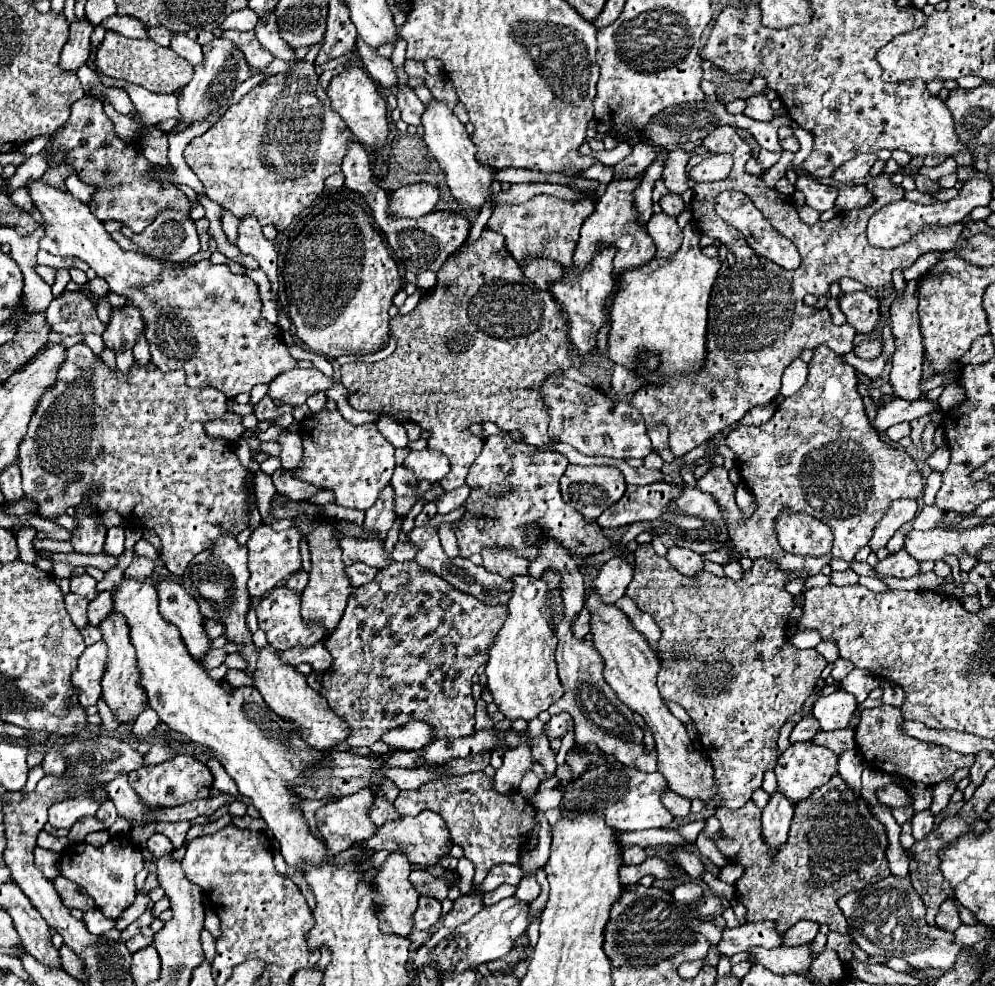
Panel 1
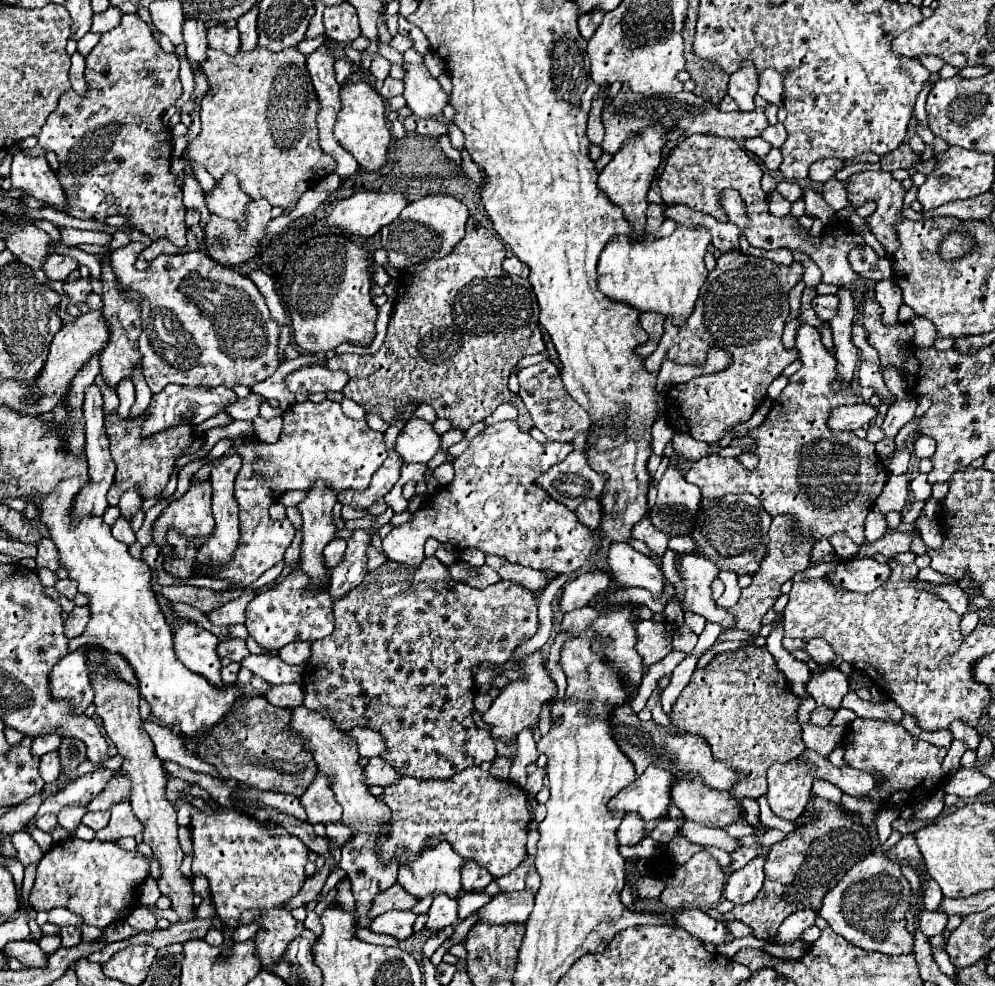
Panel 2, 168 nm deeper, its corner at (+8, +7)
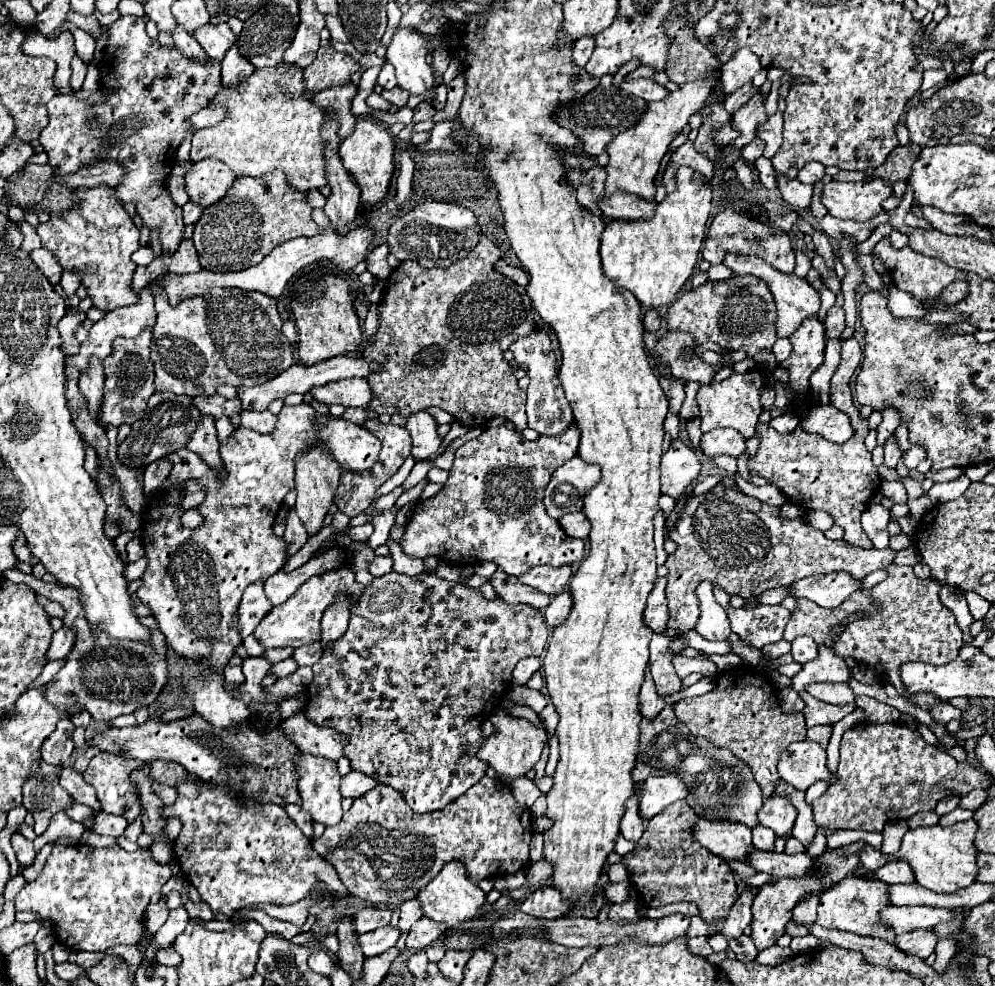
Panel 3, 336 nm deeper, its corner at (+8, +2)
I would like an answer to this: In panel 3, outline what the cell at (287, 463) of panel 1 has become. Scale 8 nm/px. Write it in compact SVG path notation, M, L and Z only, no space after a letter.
M249 410L241 412L241 426L247 426L247 428L257 430L261 434L273 432L275 420L277 420L277 416L273 416L269 410L265 410L265 412L249 412Z

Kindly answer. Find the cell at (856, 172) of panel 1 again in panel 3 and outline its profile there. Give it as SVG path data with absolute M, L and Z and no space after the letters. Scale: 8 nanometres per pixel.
M809 162L801 168L801 172L797 174L797 180L801 180L803 184L815 184L817 180L821 180L825 174L825 166L819 162Z

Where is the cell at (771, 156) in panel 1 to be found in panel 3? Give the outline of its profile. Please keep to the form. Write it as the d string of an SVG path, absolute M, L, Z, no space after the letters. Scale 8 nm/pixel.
M755 138L753 142L749 142L745 148L741 148L741 156L743 156L743 160L747 160L747 162L755 162L761 154L763 154L763 142L759 140L759 138Z

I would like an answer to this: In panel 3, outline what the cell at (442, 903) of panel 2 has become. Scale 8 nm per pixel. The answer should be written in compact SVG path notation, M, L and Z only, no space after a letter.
M423 916L421 920L417 920L409 934L407 934L407 948L409 950L423 950L427 948L431 942L435 942L439 938L439 934L447 928L447 924L439 924L427 916Z

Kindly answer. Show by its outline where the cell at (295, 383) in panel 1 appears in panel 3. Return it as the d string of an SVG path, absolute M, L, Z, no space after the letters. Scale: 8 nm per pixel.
M353 378L353 380L341 380L341 382L325 384L321 388L313 388L311 396L317 402L323 402L327 406L343 404L343 406L367 410L369 402L371 402L371 388L369 388L367 380Z

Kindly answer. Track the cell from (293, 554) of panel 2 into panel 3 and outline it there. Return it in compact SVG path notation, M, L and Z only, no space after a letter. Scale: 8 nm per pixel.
M293 508L287 512L287 524L285 524L285 534L283 534L283 540L287 544L287 556L291 554L297 554L303 544L307 542L307 530L303 528L299 516L293 512Z

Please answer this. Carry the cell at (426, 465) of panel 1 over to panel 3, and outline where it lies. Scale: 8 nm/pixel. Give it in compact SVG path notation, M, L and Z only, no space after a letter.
M417 412L407 418L405 426L413 438L413 458L425 460L429 458L439 446L441 446L441 436L437 434L437 422L429 412Z

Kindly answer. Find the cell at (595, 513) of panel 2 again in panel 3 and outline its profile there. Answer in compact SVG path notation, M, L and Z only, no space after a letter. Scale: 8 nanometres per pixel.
M583 512L561 516L559 524L565 530L565 534L571 536L571 538L587 540L587 536L589 536L589 520L587 520L587 516Z

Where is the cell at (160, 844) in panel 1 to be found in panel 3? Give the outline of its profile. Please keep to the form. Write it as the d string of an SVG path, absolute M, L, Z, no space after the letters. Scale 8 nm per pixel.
M101 752L91 758L87 770L83 772L83 780L95 788L103 812L125 816L129 822L133 822L141 812L141 802L137 800L137 788L133 788L133 782L129 782L129 776L131 772L135 772L141 766L145 764L141 764L139 760L129 760L123 756L111 756L107 752Z

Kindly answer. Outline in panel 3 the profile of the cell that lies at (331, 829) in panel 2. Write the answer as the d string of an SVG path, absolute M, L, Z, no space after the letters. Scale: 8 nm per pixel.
M483 776L443 810L427 814L411 812L397 790L381 786L355 798L337 826L327 826L321 838L311 840L313 850L337 870L351 896L395 906L417 898L417 892L451 860L465 864L473 884L499 874L515 874L529 862L531 810L519 806L511 788L501 780Z

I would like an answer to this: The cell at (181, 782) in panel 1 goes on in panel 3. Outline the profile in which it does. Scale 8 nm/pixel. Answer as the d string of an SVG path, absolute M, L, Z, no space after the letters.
M71 804L71 806L65 810L65 814L67 814L71 820L77 820L77 822L81 822L83 818L91 816L91 814L93 814L93 810L87 810L83 804Z

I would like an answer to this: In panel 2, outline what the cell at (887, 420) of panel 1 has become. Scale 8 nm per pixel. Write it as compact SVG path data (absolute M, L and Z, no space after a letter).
M855 403L855 405L843 405L843 407L837 407L831 417L829 417L829 427L833 431L843 431L843 429L849 429L849 431L855 431L859 427L865 427L869 425L871 421L875 421L879 415L877 407L869 405L869 403Z

